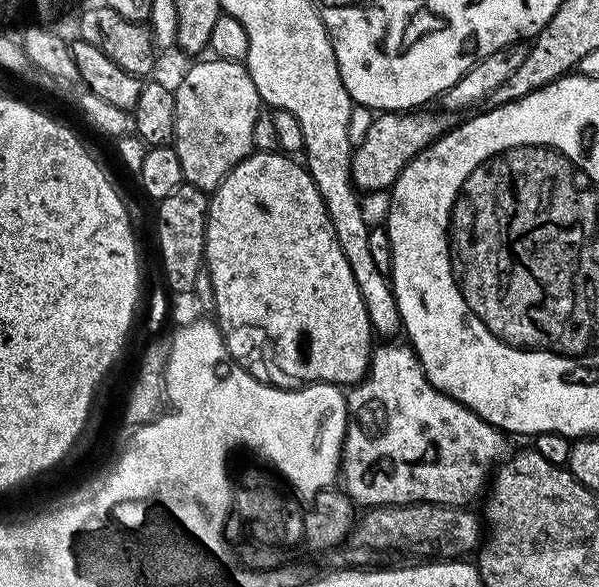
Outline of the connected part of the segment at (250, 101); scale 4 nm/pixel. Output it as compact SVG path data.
M197 59L175 85L175 131L172 146L183 167L184 184L206 191L217 188L238 163L254 152L251 131L263 102L249 69L240 61Z

